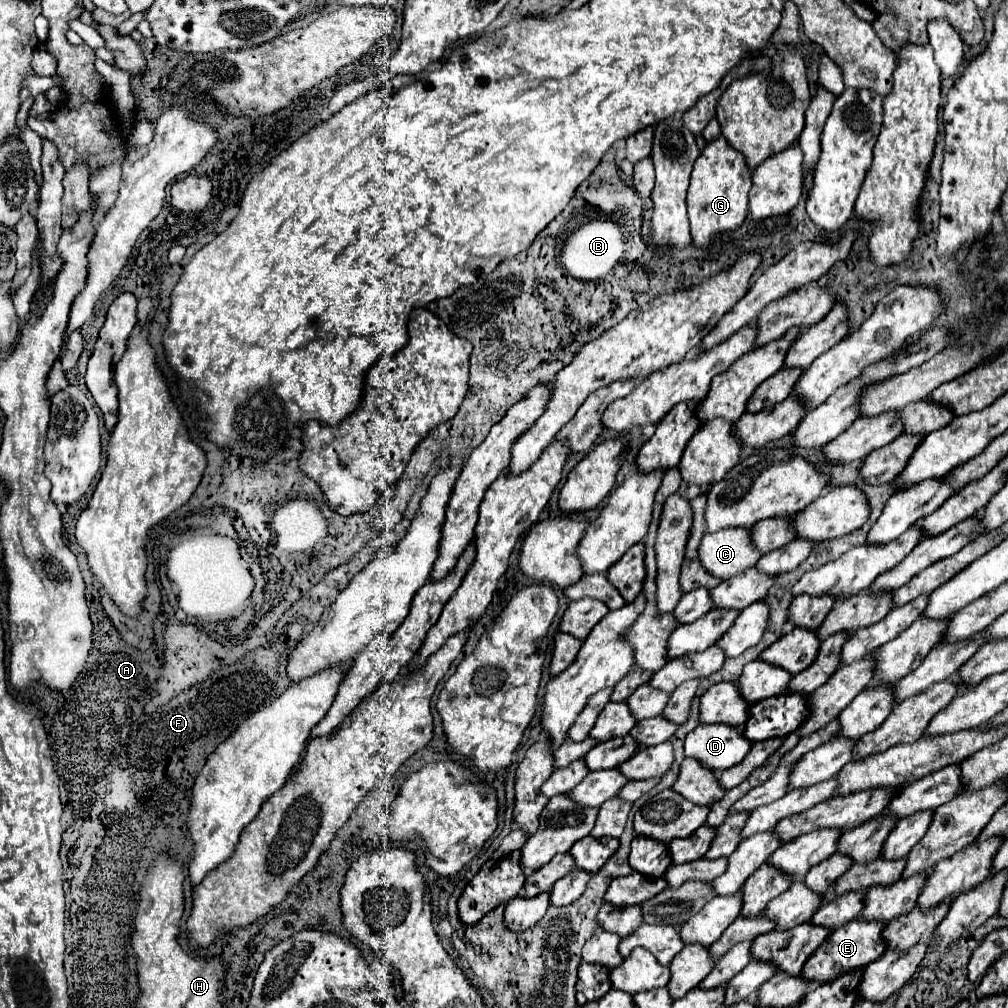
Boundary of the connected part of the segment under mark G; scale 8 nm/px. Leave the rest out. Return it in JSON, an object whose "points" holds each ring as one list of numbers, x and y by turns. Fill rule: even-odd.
{"points":[[719,137,707,143,695,161,691,173,691,185,687,191,687,215,691,225,691,239,697,249,711,249,715,237,721,231,735,231,747,217,747,197,751,191,751,171,745,165,745,157,731,149,731,145]]}

